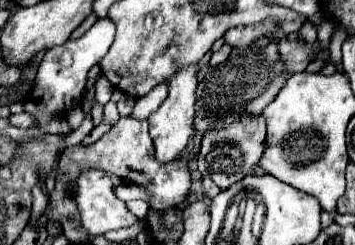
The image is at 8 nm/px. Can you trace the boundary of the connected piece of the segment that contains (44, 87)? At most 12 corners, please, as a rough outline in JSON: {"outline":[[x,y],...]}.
{"outline":[[115,23],[51,47],[25,111],[45,133],[71,133],[87,73],[109,51]]}

